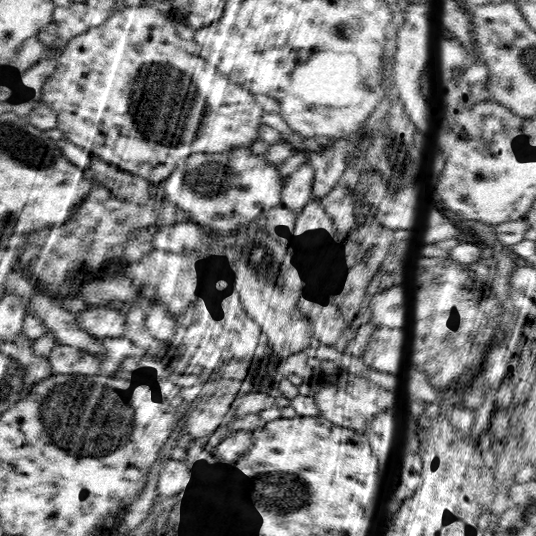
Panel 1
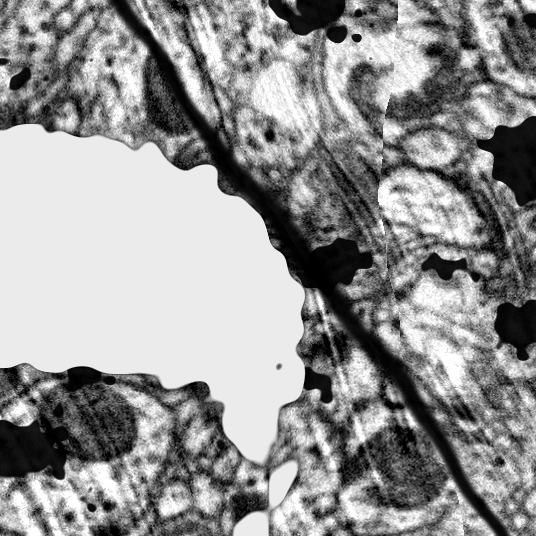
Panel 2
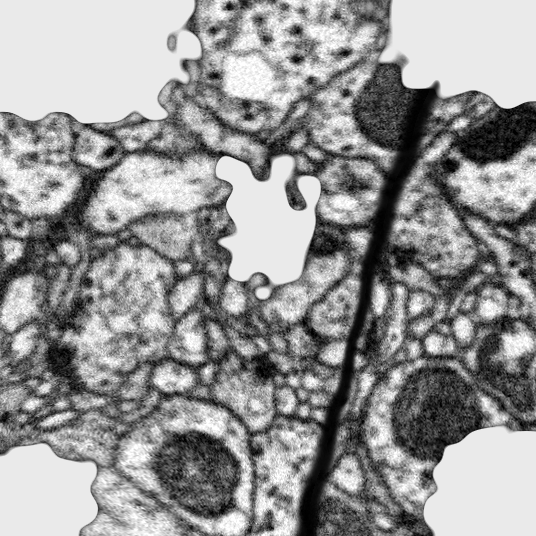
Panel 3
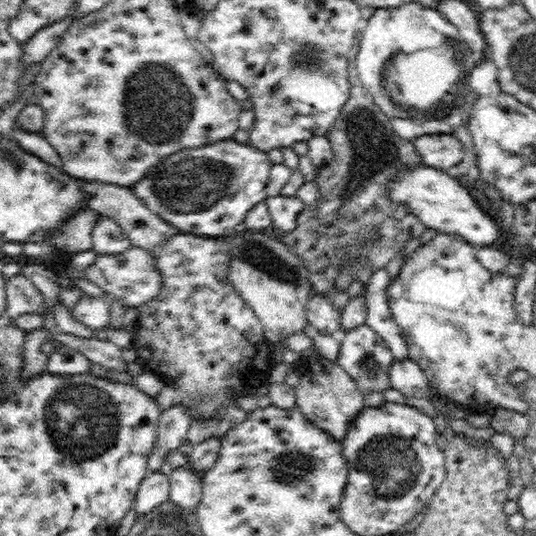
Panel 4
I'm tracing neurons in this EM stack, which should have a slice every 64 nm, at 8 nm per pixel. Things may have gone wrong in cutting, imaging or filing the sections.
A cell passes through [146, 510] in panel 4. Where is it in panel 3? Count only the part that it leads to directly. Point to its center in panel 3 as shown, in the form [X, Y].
[348, 476]

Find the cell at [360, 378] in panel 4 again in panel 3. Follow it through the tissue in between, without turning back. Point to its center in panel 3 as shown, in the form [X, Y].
[189, 347]

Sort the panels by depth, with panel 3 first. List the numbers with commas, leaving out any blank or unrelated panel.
3, 1, 2, 4

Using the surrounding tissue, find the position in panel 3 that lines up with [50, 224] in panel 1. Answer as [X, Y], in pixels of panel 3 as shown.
[461, 215]

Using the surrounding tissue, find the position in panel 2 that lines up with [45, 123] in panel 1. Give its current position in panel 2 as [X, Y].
[66, 123]

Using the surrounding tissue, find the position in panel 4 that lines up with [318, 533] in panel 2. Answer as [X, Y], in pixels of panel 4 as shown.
[322, 532]

